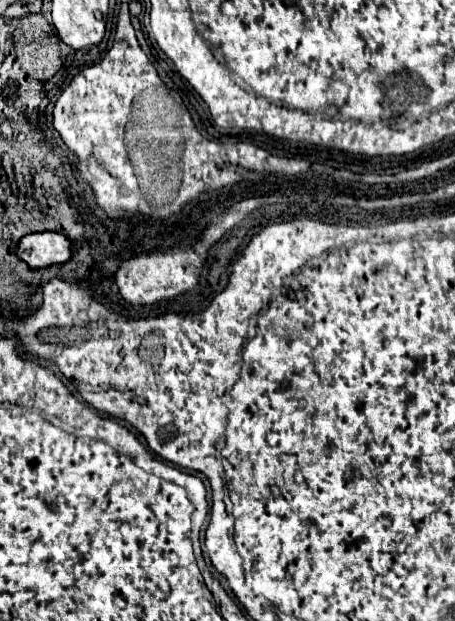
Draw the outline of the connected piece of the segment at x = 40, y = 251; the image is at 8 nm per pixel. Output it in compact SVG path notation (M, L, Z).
M39 232L21 238L19 258L31 268L45 268L51 264L63 264L71 258L71 240L59 232Z

